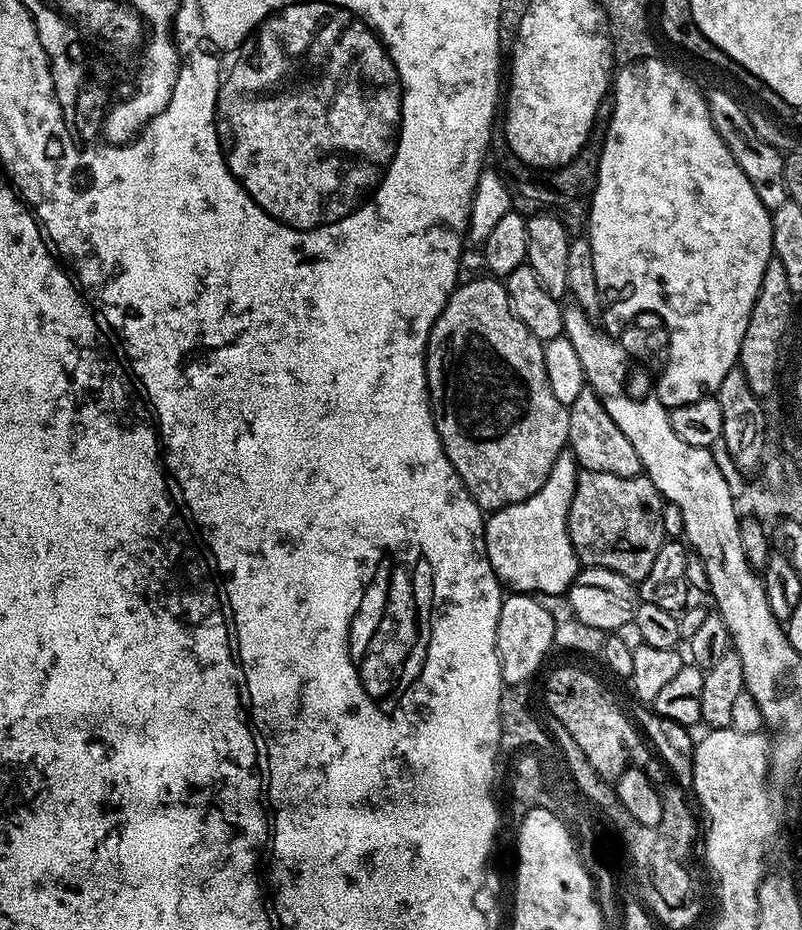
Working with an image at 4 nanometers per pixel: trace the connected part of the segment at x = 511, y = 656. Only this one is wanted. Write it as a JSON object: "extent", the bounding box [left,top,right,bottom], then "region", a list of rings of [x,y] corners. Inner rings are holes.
{"extent":[496,594,557,685],"region":[[[508,594],[504,597],[496,627],[496,649],[505,685],[530,681],[531,676],[539,670],[540,663],[547,658],[548,651],[553,651],[552,639],[557,617],[551,616],[539,602],[532,594]]]}

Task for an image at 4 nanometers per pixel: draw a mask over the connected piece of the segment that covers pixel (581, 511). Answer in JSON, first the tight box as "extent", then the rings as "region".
{"extent":[568,471,665,582],"region":[[[581,471],[568,511],[568,533],[581,565],[605,568],[639,582],[650,574],[650,565],[665,542],[662,510],[665,499],[643,474],[618,478],[618,474]]]}

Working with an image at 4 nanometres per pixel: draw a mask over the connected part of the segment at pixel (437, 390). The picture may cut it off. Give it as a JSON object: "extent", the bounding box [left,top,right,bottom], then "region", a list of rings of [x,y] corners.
{"extent":[428,278,570,514],"region":[[[481,278],[457,286],[428,339],[428,395],[444,452],[474,502],[491,514],[542,490],[554,462],[565,451],[570,430],[568,405],[558,402],[546,374],[544,344],[514,314],[503,283]]]}

